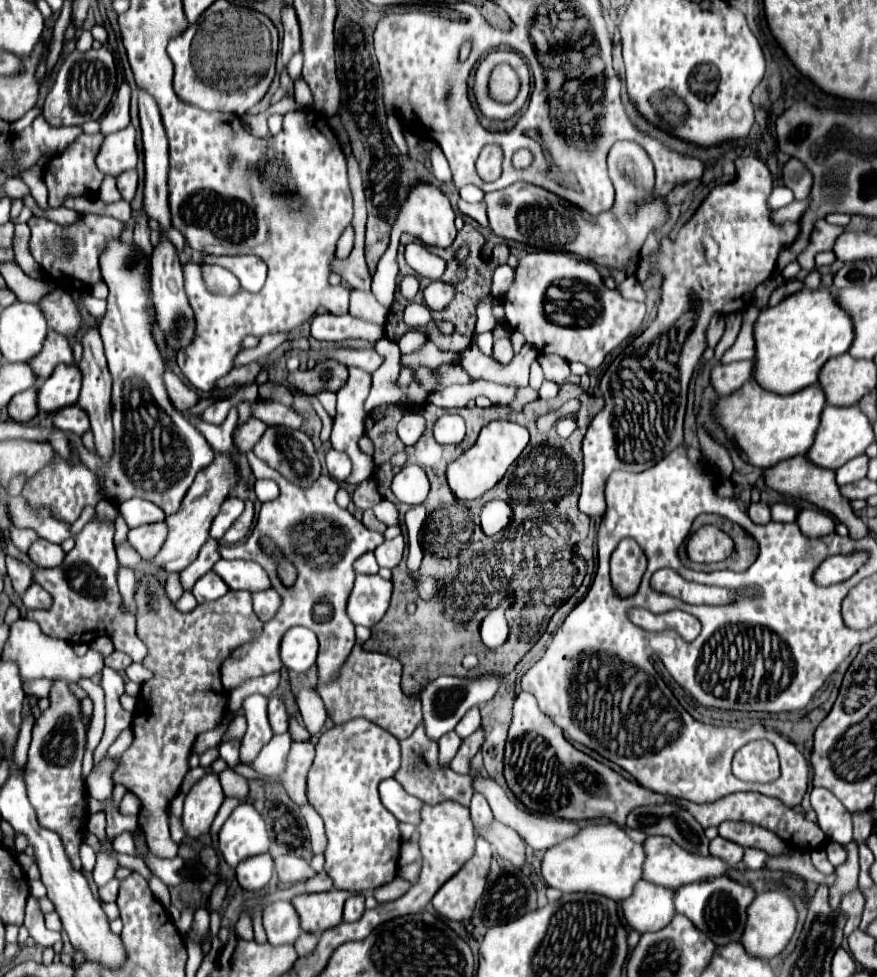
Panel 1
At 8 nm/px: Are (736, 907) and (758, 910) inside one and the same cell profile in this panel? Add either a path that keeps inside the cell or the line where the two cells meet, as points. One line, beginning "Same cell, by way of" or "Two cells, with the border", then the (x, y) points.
Two cells, with the border (741, 943), (742, 936), (744, 935), (744, 930), (746, 929), (746, 922), (748, 921), (748, 906), (752, 904), (752, 902), (756, 899), (757, 895)

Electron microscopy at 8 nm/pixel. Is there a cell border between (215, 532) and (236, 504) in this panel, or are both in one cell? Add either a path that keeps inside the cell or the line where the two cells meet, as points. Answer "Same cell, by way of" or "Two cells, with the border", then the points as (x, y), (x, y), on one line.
Same cell, by way of (226, 519)

